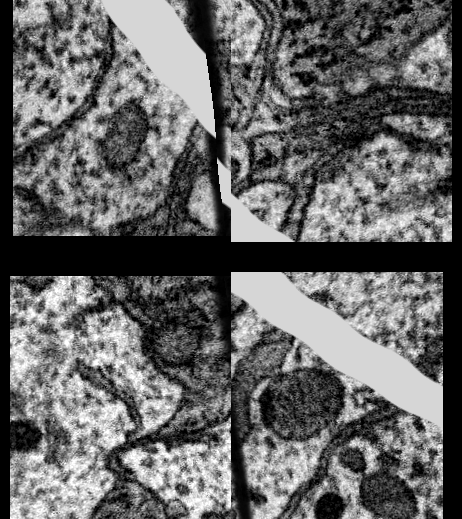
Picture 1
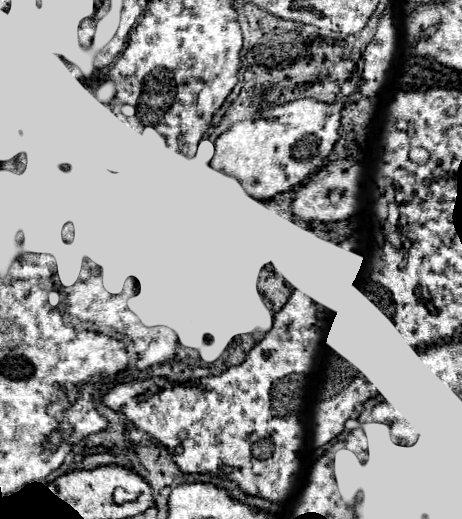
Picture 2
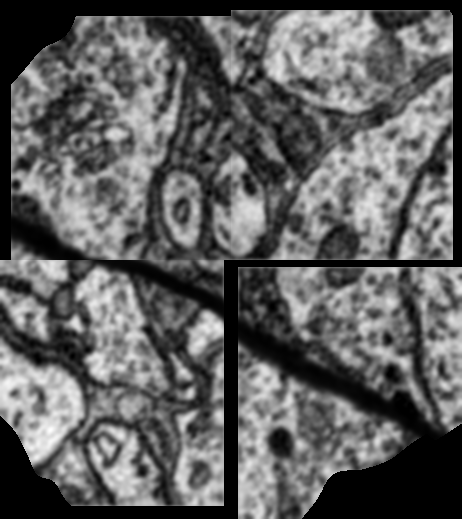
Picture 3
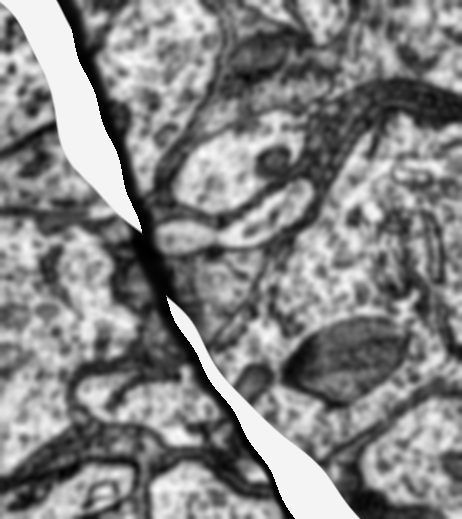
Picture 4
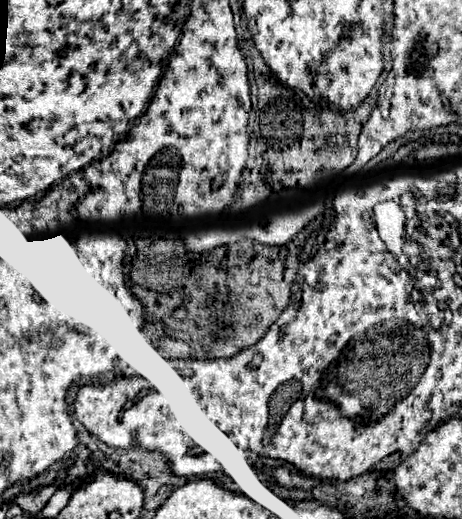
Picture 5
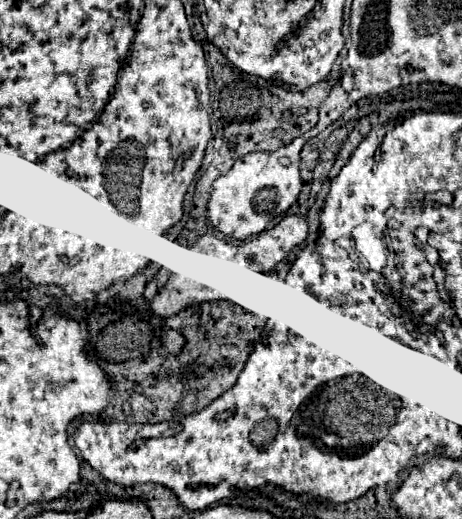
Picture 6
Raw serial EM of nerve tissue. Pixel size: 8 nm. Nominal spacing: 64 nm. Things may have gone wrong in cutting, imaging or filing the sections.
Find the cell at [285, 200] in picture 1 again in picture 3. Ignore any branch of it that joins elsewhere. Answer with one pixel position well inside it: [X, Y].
[182, 199]

